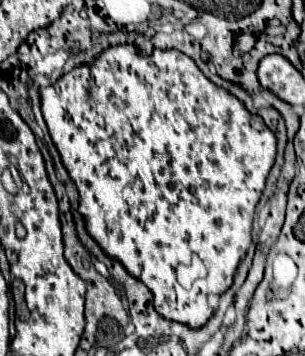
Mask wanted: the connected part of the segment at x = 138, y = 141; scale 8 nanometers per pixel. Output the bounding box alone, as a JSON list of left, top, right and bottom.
[41,44,277,328]

